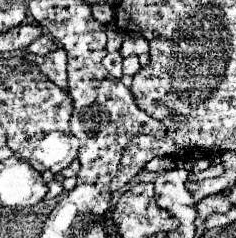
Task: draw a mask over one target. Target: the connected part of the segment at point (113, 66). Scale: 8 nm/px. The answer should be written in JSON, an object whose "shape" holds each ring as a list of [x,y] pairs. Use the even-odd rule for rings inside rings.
{"shape":[[[119,51],[105,55],[103,65],[105,65],[105,69],[107,69],[113,77],[121,77],[121,75],[123,75],[123,73],[121,73],[121,55],[119,55]]]}

